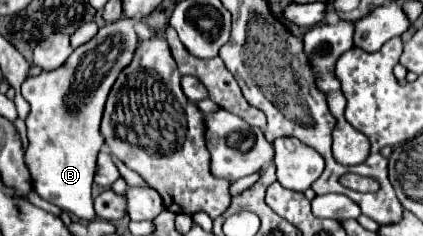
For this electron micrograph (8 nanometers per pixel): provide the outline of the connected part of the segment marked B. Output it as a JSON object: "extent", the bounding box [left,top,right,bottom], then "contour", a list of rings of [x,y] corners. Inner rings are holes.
{"extent":[21,18,139,220],"contour":[[[137,18],[107,22],[87,44],[75,48],[63,66],[27,78],[21,84],[21,96],[31,106],[25,118],[29,136],[25,164],[33,188],[41,198],[77,214],[81,220],[91,220],[95,216],[91,184],[97,168],[97,154],[103,146],[103,136],[99,132],[101,114],[113,82],[133,60],[139,42],[135,32],[137,22]],[[85,208],[91,210],[89,216],[85,214]]]}

